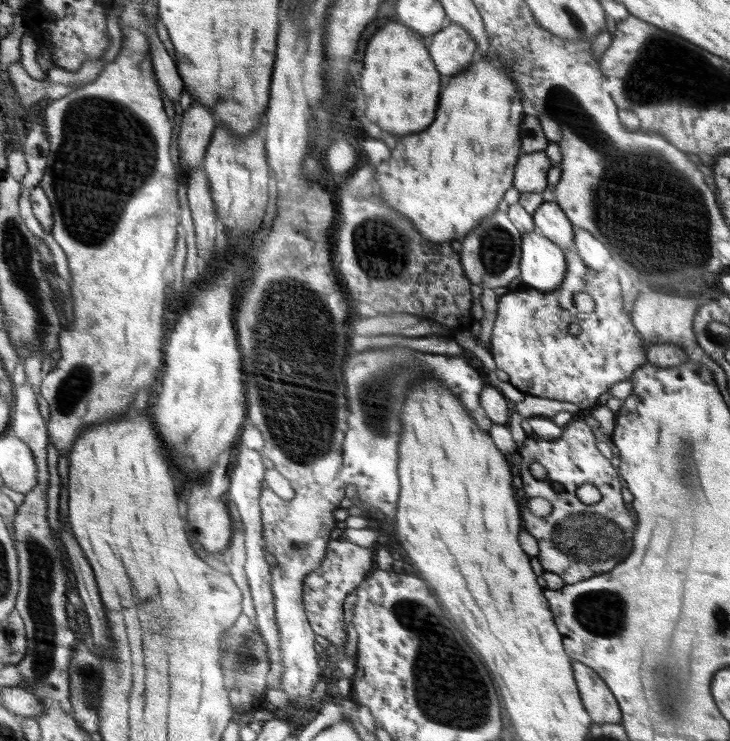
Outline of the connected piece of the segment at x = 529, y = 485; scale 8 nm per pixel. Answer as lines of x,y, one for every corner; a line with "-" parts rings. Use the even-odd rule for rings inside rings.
586,421
569,422
556,442
548,442
532,433
530,438
524,439
518,452
522,458
518,473
523,482
522,490
529,499
542,497
553,506
546,518
534,516
527,506
520,508
524,530
538,539
537,557
543,570
560,576
569,585
608,572
621,564
624,554
620,552
626,548
630,554
637,525
631,507
622,499
622,478
617,473
617,467
598,451
596,439
-
533,462
546,468
546,478
536,479
530,473
-
584,483
598,487
601,494
598,502
584,504
576,498
575,490
-
554,486
560,486
562,491
556,492

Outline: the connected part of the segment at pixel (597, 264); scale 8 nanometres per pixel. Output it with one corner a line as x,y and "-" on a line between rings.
573,227
574,229
574,246
578,251
579,257
584,261
584,264
594,272
600,272
613,268
612,260
610,260
610,252
608,248
604,248
588,229

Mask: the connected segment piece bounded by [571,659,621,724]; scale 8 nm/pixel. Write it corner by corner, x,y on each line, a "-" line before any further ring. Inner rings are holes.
574,659
571,661
577,689
590,720
596,724
620,723
621,710
608,685
586,664

